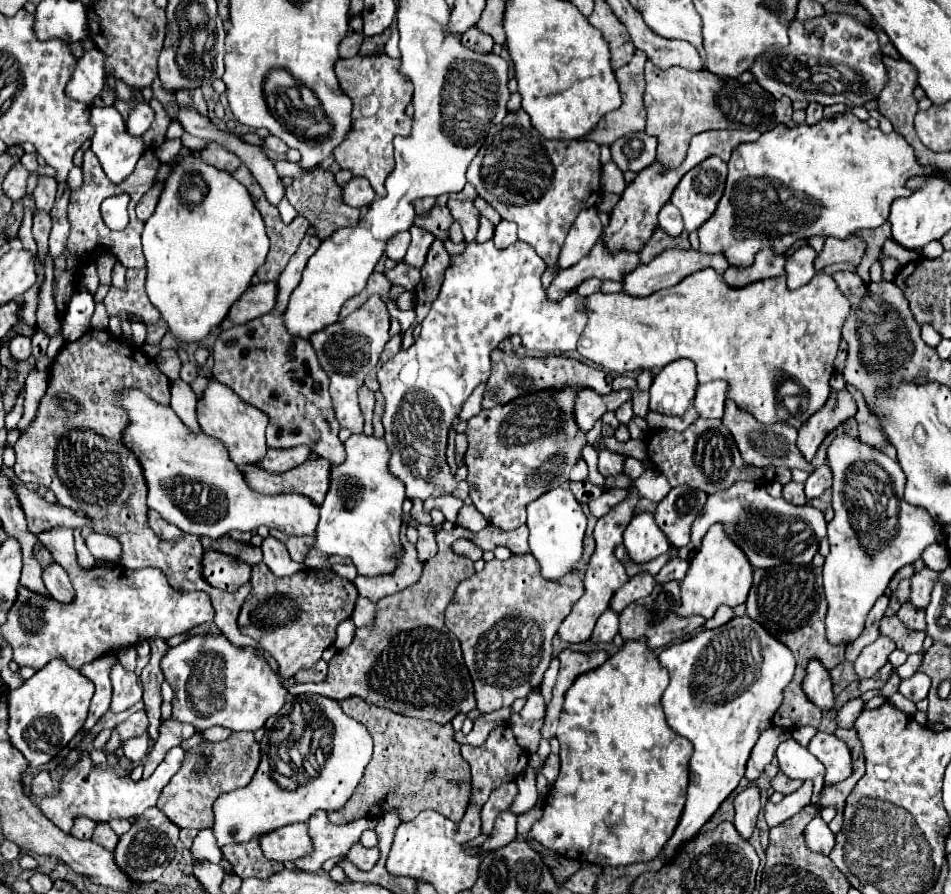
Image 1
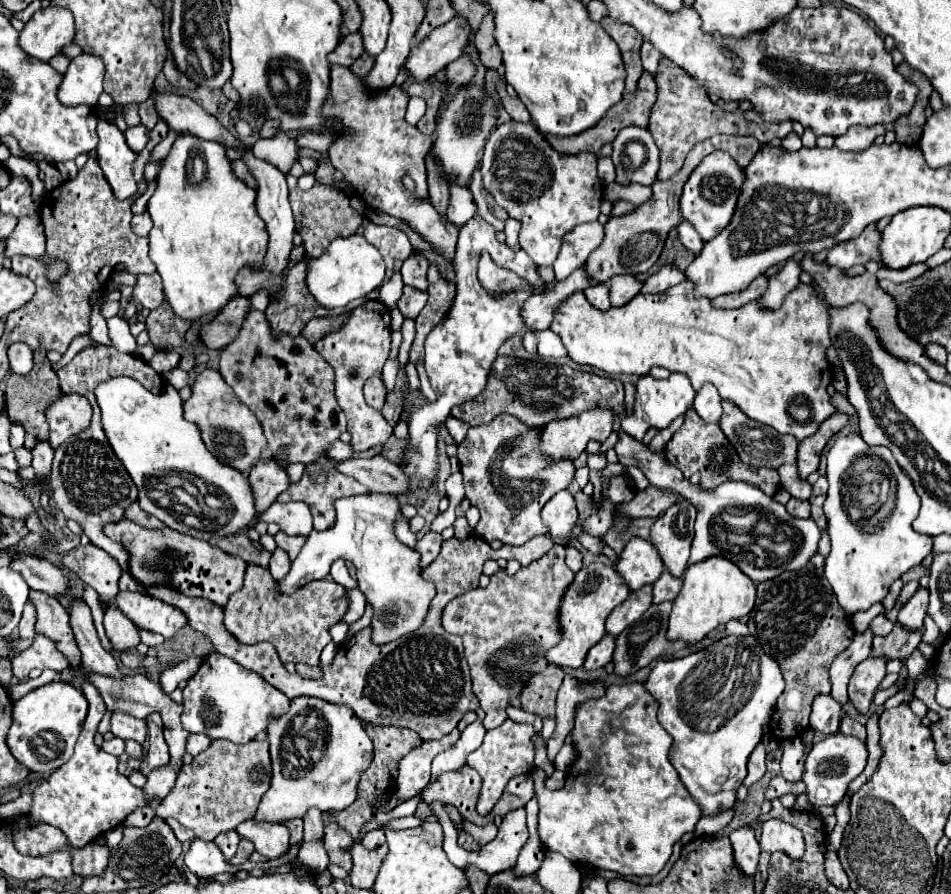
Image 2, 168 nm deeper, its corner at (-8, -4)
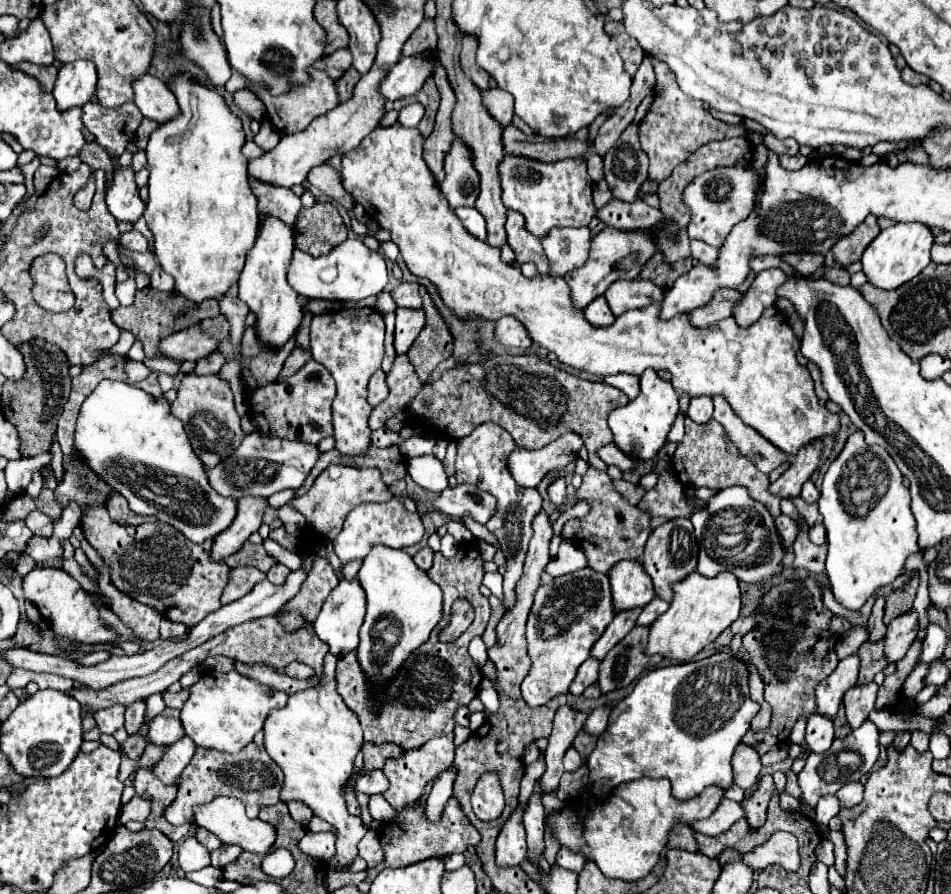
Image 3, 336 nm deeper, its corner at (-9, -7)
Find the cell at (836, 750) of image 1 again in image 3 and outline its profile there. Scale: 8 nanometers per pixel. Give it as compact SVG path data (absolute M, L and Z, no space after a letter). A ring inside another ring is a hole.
M865 720L857 730L849 732L845 738L835 740L827 752L809 754L805 768L797 774L805 802L809 806L817 806L817 800L823 794L835 794L843 784L859 780L861 776L869 774L877 758L879 758L879 730L875 728L873 722Z

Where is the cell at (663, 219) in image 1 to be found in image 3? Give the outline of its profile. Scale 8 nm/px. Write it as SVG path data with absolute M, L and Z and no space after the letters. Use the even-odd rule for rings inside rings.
M691 240L691 256L693 256L693 260L699 260L699 264L715 268L717 252L719 252L717 248L713 248L701 240Z

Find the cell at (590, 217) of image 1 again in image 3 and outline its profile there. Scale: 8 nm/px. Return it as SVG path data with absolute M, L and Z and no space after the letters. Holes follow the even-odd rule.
M551 228L541 238L541 244L549 258L549 274L563 276L585 264L591 236L589 228Z

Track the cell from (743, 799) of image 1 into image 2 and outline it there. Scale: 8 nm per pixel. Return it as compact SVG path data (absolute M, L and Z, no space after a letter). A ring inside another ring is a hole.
M742 825L730 833L730 841L734 847L734 859L736 859L738 867L746 875L754 877L756 865L758 865L758 855L760 855L760 845L754 835L754 829L750 825Z

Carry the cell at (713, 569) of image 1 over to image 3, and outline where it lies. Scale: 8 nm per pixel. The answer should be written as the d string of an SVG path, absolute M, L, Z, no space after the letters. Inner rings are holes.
M693 572L689 578L673 584L673 600L669 610L649 626L649 642L645 654L661 654L667 660L689 662L739 618L739 610L741 590L733 574L723 572L715 578L705 578L699 572Z

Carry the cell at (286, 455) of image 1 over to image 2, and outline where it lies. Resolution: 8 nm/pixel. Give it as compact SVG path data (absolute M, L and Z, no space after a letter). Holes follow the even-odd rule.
M274 457L260 459L248 473L248 481L254 491L258 513L264 511L272 501L276 501L276 497L290 485L286 467L282 467Z

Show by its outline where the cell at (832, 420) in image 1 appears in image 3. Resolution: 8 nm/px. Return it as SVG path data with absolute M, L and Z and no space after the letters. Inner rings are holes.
M815 440L813 444L807 444L805 448L801 448L795 460L791 458L789 468L775 482L771 482L769 492L773 492L773 496L779 496L779 498L797 498L801 494L803 482L807 482L815 472L821 450L823 450L821 440Z

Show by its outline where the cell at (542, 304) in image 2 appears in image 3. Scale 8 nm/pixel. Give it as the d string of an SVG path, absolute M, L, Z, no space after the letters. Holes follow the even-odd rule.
M505 316L495 322L495 340L509 348L531 348L533 344L521 322L513 316Z

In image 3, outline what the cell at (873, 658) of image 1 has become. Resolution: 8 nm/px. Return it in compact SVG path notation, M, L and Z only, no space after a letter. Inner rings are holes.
M871 682L865 686L853 686L845 692L843 706L845 706L845 714L847 714L847 724L851 730L855 730L859 724L863 724L867 714L873 710L877 690L879 690L879 686L875 682Z

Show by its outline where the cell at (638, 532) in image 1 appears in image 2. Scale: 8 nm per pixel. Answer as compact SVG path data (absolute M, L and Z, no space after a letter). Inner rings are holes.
M632 537L626 543L624 551L620 553L616 571L624 577L628 587L634 591L646 583L654 583L664 571L664 563L660 561L660 553L656 553L652 541L642 537Z

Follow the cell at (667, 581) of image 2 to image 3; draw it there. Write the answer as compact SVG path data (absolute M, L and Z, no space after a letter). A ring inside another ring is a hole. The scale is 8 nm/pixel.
M653 598L653 600L641 610L641 614L639 614L639 618L637 618L637 626L651 626L653 620L655 620L657 616L661 616L667 608L669 608L669 602L661 600L661 598Z

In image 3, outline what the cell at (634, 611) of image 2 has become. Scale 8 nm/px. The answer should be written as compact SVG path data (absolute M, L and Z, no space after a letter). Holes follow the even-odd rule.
M627 610L627 612L619 612L613 622L609 624L609 628L603 632L603 636L597 640L597 644L593 644L593 652L591 652L591 658L595 660L603 660L605 654L617 644L621 642L629 632L631 628L635 626L637 622L637 616L639 616L641 610Z

